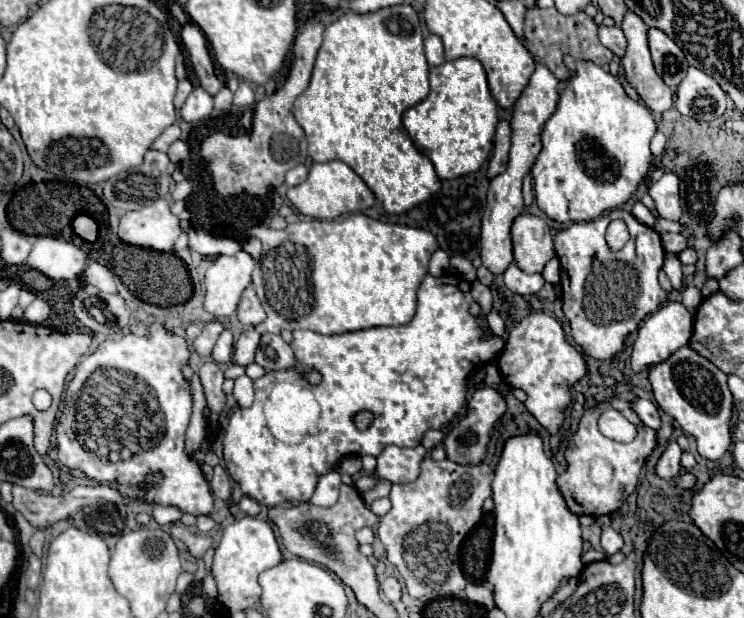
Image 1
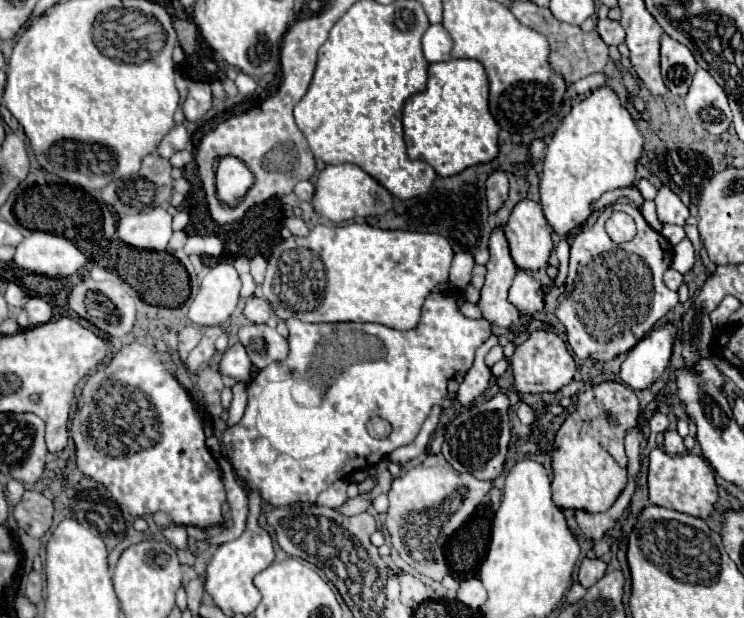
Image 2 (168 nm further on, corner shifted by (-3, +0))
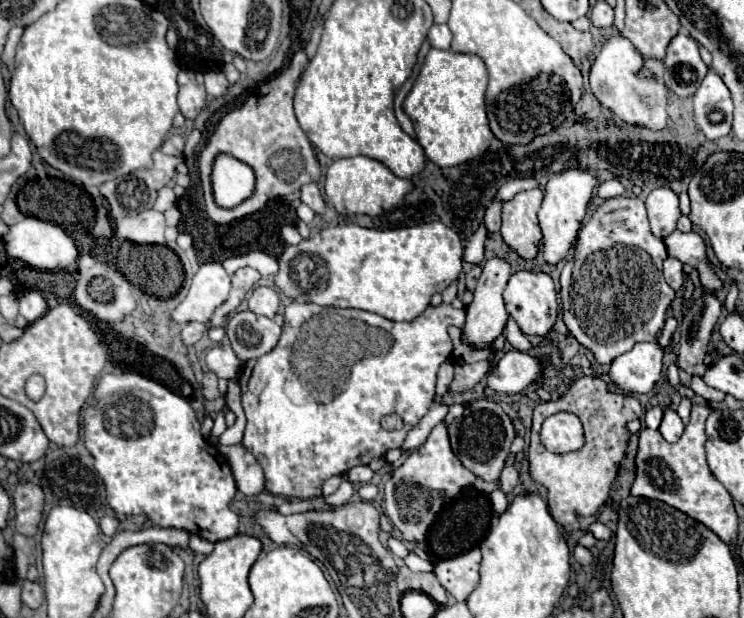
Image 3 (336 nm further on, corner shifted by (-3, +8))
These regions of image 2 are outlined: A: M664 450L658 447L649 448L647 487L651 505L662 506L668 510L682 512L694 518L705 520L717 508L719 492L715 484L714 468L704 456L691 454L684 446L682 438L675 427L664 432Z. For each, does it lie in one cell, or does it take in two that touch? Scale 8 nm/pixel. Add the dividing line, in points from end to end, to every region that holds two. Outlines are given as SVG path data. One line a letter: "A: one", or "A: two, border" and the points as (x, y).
A: two, border (663, 450), (670, 454), (688, 452)

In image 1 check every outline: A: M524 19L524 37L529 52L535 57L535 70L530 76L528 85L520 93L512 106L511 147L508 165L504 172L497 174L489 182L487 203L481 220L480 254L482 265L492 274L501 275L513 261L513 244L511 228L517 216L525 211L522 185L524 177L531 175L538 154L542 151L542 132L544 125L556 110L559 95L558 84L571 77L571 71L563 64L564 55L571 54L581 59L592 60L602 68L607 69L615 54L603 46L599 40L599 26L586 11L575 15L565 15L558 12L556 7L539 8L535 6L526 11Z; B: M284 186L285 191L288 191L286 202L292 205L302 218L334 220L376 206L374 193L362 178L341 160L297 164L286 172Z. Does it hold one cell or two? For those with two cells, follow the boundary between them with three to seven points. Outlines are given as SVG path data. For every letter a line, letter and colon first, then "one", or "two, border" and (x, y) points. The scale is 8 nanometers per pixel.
A: two, border (535, 59), (538, 58), (561, 80)
B: two, border (310, 162), (305, 178), (300, 183), (286, 187)

